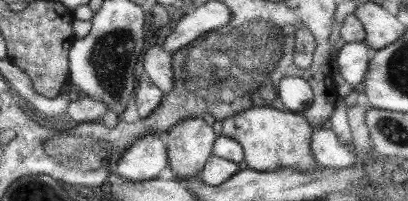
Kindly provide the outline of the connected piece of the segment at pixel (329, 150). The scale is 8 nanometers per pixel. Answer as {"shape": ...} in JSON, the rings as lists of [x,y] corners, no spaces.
{"shape":[[[323,127],[311,134],[311,150],[315,162],[322,168],[340,170],[341,168],[362,165],[358,154],[349,143],[340,146],[339,138],[330,129]]]}

